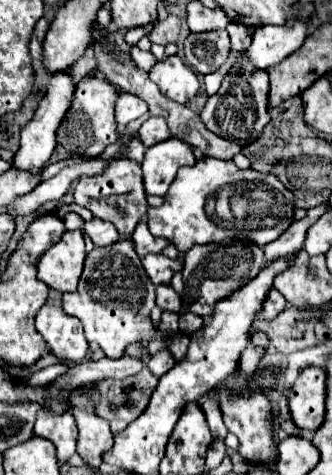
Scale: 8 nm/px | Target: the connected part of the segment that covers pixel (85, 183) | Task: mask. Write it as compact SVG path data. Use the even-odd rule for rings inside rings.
M120 156L112 162L108 162L108 166L104 168L104 174L80 178L76 184L76 190L74 190L74 202L78 206L88 208L96 218L112 222L118 228L120 238L132 236L132 230L136 228L136 224L140 220L144 220L146 210L148 210L146 194L144 194L144 186L142 186L140 164ZM130 192L134 192L134 194L130 194ZM116 196L124 196L124 198L116 198Z

